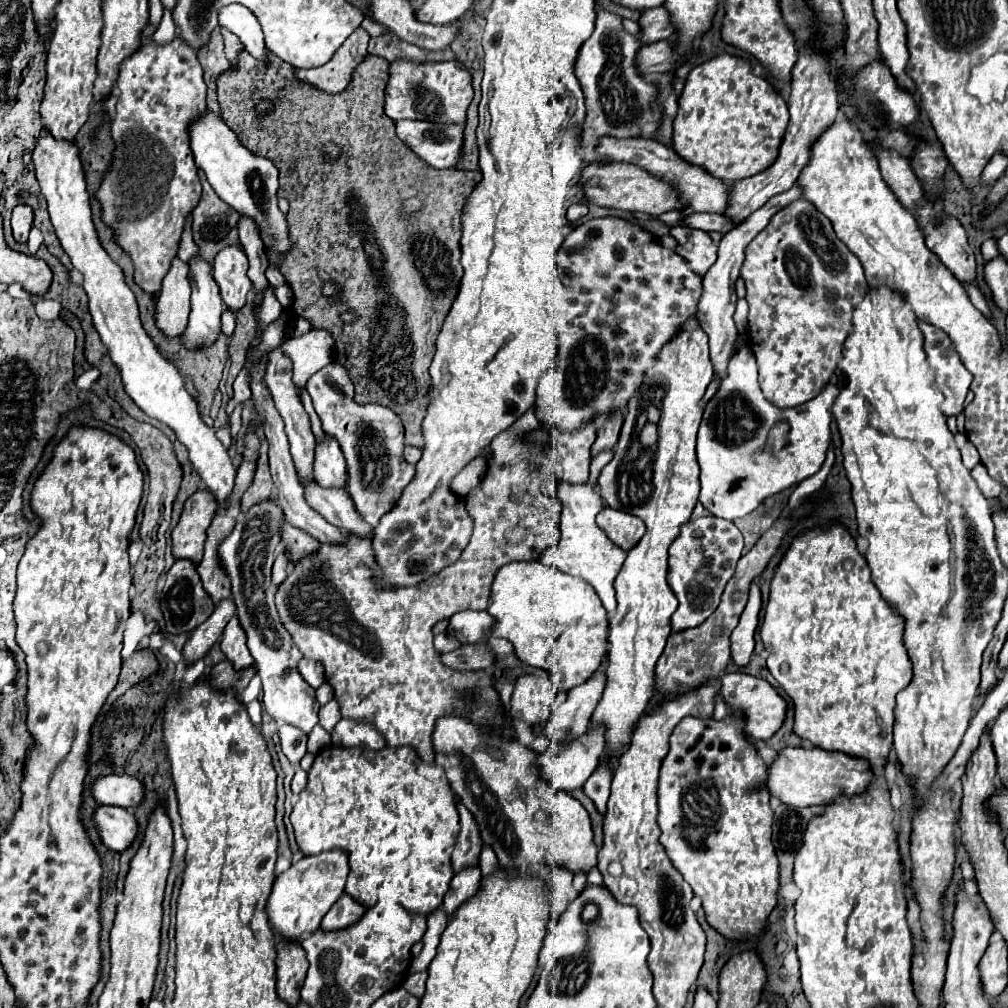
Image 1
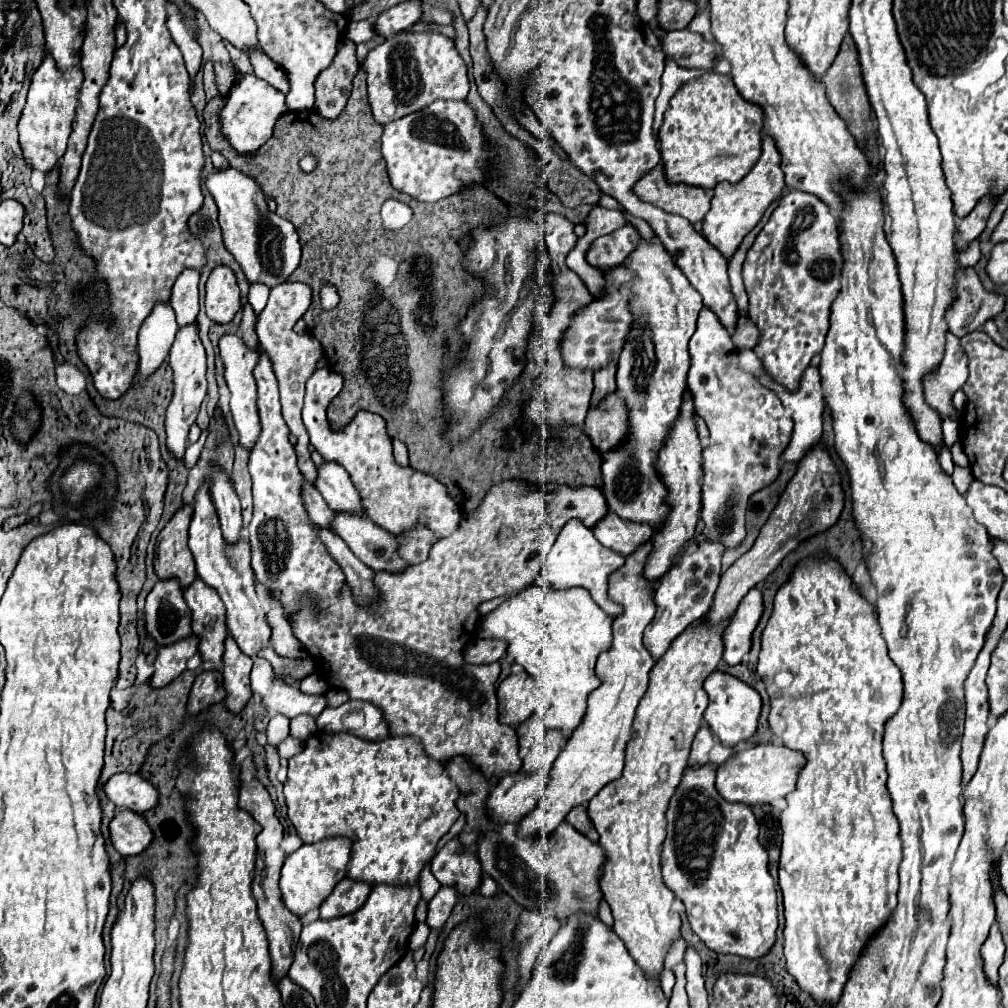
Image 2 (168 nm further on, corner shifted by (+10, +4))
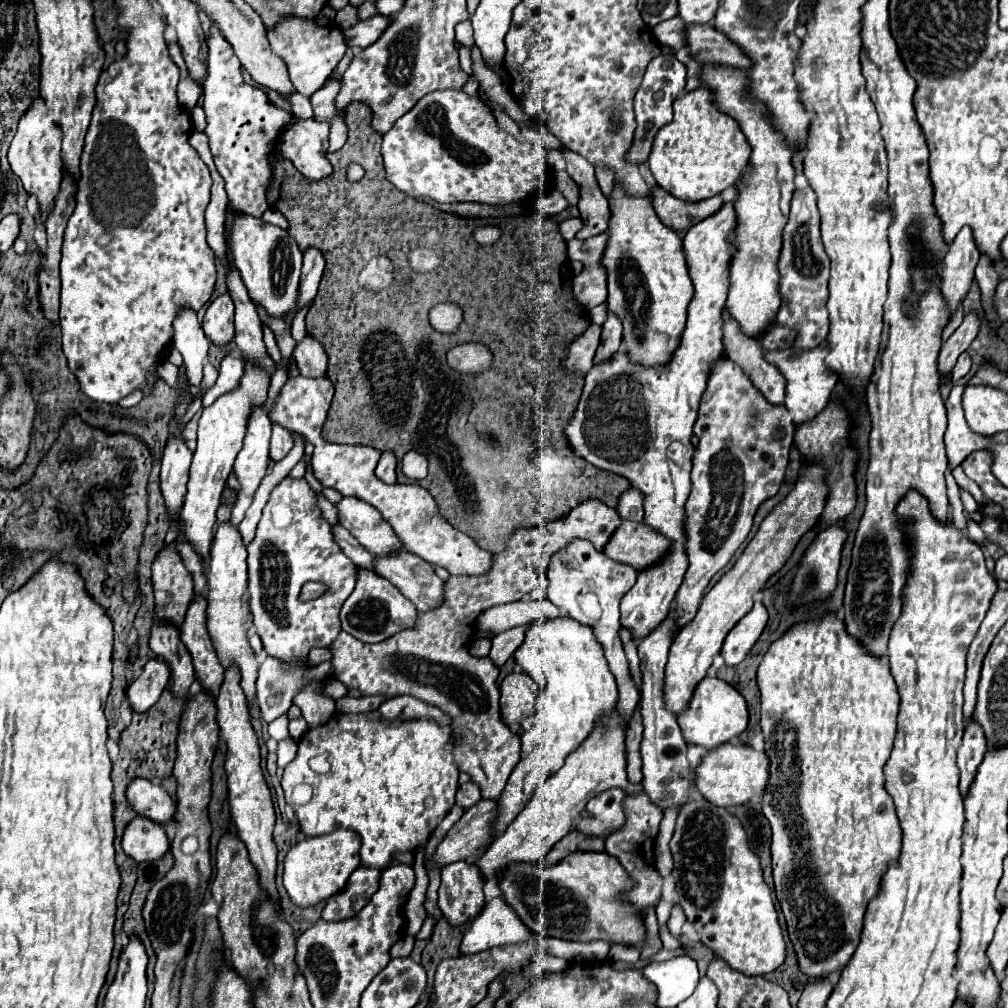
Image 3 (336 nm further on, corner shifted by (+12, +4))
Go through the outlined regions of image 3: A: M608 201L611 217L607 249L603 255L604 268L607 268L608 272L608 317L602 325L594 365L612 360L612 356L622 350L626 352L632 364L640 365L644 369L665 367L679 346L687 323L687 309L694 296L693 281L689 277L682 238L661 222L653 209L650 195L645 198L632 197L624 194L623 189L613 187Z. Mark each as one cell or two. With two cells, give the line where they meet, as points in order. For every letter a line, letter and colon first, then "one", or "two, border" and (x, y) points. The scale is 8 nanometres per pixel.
A: two, border (608, 311), (611, 311), (620, 321), (622, 327), (621, 349)

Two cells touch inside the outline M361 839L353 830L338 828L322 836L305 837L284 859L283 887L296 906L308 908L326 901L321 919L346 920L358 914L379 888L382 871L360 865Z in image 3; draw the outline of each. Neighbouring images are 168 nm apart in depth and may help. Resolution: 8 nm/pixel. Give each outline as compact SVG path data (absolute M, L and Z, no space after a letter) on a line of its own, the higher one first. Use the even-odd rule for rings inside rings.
M346 828L297 841L285 856L283 872L283 887L293 904L308 908L338 894L360 865L360 846L359 835Z
M359 865L349 876L344 888L326 900L326 905L321 911L321 919L346 920L358 914L378 890L381 873L382 871L375 868Z

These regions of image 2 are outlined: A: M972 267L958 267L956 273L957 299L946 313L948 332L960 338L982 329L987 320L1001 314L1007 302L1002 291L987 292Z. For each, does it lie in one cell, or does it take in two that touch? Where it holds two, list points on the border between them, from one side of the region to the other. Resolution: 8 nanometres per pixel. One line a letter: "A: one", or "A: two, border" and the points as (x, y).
A: one

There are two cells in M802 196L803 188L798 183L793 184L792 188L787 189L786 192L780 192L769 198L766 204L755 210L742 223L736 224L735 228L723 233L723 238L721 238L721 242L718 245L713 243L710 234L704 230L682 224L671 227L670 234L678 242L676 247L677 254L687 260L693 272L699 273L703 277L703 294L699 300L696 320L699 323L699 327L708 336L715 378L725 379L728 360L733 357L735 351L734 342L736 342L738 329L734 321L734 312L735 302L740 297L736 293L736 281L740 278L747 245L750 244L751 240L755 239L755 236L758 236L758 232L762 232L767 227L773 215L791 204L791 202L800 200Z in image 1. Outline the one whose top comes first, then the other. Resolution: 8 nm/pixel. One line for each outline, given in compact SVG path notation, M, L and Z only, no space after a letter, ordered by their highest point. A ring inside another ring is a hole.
M796 183L793 184L792 188L787 189L786 192L780 192L769 198L766 204L755 210L742 223L736 224L735 228L723 233L723 238L721 238L721 242L716 247L715 262L707 269L707 273L703 277L703 294L699 300L696 315L699 327L708 336L710 357L714 366L715 378L720 378L720 380L725 379L728 360L733 357L735 351L734 342L736 342L738 329L734 321L734 312L735 302L740 297L736 293L736 281L740 278L740 271L745 257L744 252L747 249L747 245L750 244L751 240L755 239L755 236L758 236L758 232L762 232L767 227L773 215L791 204L791 202L800 200L802 196L803 188Z
M682 224L671 227L670 232L678 242L677 254L687 260L693 272L704 277L716 259L717 245L713 243L710 234Z

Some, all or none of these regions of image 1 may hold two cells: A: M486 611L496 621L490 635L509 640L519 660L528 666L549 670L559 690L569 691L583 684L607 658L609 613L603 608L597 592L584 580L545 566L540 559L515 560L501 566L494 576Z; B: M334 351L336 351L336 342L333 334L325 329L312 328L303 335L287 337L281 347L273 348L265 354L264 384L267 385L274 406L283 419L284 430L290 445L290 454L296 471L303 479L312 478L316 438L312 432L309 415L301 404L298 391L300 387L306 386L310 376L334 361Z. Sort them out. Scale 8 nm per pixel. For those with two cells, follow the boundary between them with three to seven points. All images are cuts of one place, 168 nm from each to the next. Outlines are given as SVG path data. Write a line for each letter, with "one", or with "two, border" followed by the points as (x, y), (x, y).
A: one
B: two, border (281, 346), (282, 350), (292, 361), (293, 375), (291, 379), (298, 388)

